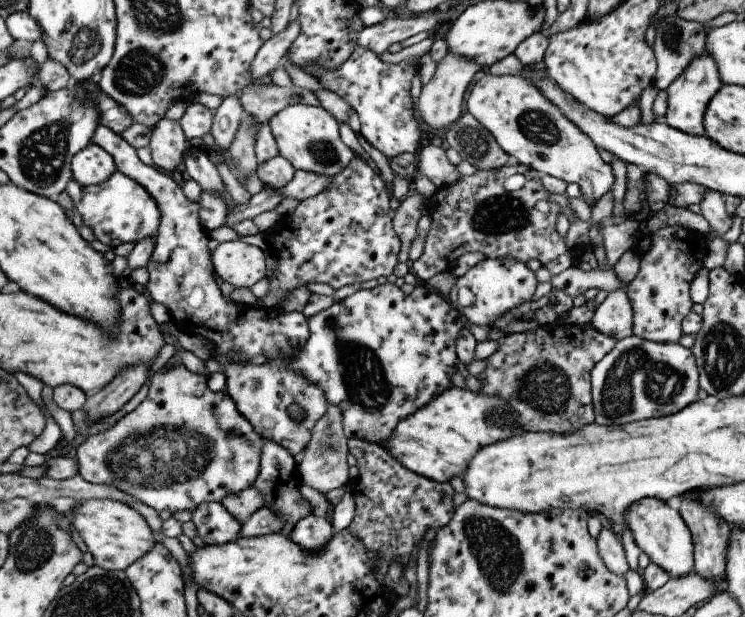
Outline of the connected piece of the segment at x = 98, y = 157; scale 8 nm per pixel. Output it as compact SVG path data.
M93 143L72 158L71 170L82 186L101 184L117 172L114 158Z

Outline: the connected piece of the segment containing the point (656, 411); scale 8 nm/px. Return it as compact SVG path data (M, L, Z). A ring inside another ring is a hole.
M635 335L618 341L591 372L594 420L602 426L676 414L699 400L699 390L698 368L690 349L679 343L656 343Z

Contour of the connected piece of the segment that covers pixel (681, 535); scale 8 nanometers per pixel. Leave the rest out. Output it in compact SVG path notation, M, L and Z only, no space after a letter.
M646 497L627 508L626 522L638 547L652 564L662 568L670 578L680 578L694 572L693 541L690 530L679 512L668 506L666 501Z

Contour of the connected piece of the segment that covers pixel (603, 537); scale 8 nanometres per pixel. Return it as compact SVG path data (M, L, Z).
M605 528L602 529L600 536L596 540L598 554L600 554L604 566L612 574L624 578L629 570L629 566L621 539L612 530Z

